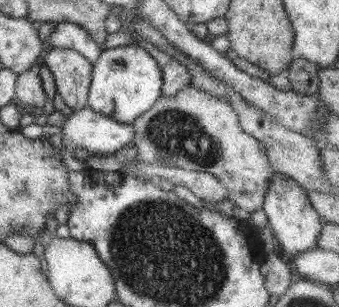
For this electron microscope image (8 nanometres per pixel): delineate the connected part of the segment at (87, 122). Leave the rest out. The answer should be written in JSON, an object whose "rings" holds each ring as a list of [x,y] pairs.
{"rings":[[[89,107],[73,111],[60,128],[61,145],[71,153],[73,153],[74,148],[83,147],[89,154],[113,155],[115,151],[119,151],[133,139],[133,126],[131,124],[118,123]]]}

